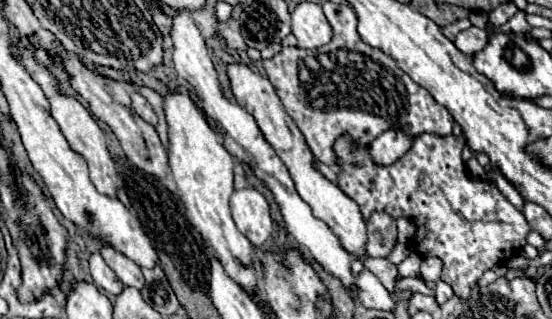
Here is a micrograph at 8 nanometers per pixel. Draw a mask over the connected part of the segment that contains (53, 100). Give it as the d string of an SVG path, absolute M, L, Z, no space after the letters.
M18 48L18 56L22 58L22 64L24 64L26 70L30 72L30 76L42 86L46 98L50 100L52 116L54 116L54 120L58 122L58 126L60 126L64 138L68 140L70 148L86 160L88 170L90 170L90 180L92 180L92 184L96 186L96 190L98 190L100 194L108 194L108 196L116 198L116 196L118 196L118 188L122 186L122 178L118 176L118 172L116 172L116 168L114 168L114 160L112 160L112 156L110 156L110 152L108 152L108 148L106 148L106 138L104 138L102 130L98 128L96 120L92 118L92 114L90 114L76 98L64 96L64 94L60 92L60 86L58 86L56 78L54 78L46 68L42 68L40 64L36 64L32 52Z

